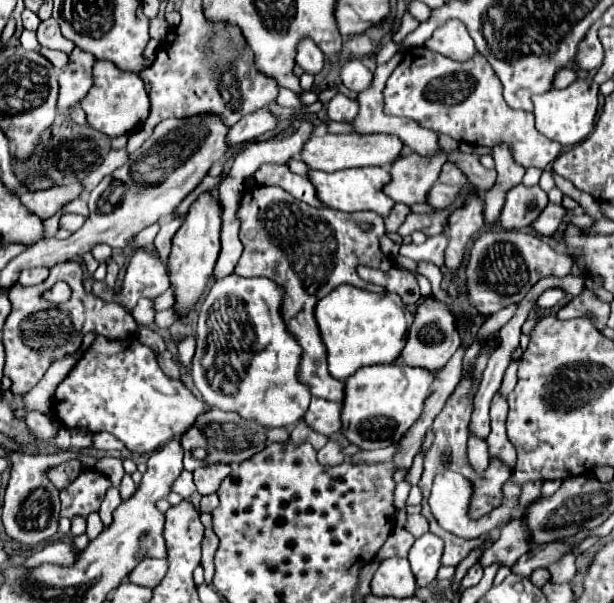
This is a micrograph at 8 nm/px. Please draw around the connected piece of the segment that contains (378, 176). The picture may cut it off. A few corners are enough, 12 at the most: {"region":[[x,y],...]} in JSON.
{"region":[[384,167],[308,169],[318,201],[386,217],[394,205]]}

